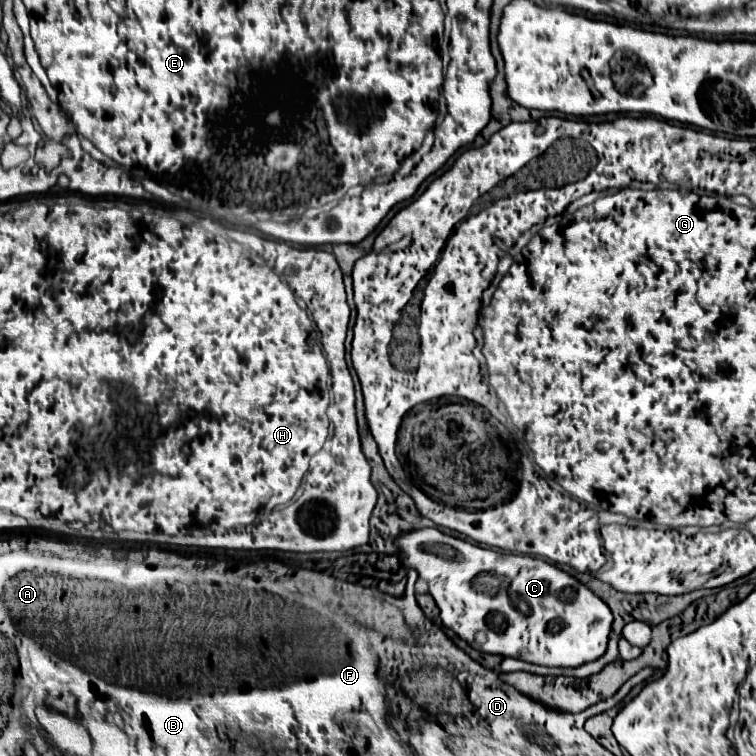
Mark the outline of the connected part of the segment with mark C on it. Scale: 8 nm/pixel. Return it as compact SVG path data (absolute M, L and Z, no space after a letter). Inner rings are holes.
M435 528L401 532L393 544L399 552L401 564L405 568L413 568L419 578L427 582L429 594L441 612L439 616L443 624L459 638L469 642L475 650L511 656L539 666L575 668L599 658L607 648L613 622L607 604L601 602L585 584L545 560L483 548ZM477 634L485 634L485 640L477 640Z

